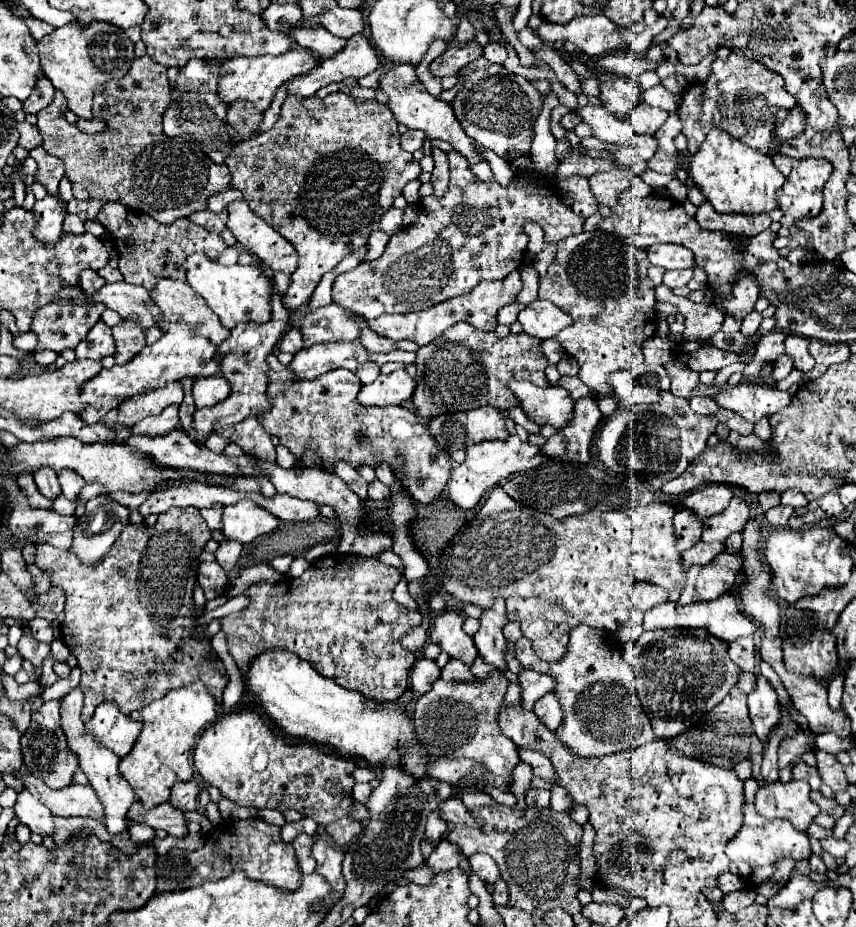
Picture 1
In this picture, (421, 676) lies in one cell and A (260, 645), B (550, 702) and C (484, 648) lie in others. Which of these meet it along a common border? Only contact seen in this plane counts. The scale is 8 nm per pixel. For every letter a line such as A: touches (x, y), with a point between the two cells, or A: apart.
A: touches (410, 671)
B: apart
C: apart

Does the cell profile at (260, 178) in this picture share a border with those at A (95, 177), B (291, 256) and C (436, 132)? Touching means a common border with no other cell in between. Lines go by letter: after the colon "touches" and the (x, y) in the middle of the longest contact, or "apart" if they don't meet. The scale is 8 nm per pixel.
A: touches (230, 174)
B: touches (275, 230)
C: touches (393, 114)

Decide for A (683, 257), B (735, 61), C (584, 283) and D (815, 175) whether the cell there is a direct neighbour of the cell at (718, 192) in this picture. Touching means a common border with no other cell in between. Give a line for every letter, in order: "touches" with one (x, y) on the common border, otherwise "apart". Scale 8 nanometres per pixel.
A: apart
B: touches (730, 136)
C: apart
D: touches (778, 190)

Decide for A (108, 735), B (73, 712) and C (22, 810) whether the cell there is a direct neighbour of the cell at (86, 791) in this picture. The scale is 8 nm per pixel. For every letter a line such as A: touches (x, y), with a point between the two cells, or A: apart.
A: apart
B: touches (99, 799)
C: touches (39, 800)

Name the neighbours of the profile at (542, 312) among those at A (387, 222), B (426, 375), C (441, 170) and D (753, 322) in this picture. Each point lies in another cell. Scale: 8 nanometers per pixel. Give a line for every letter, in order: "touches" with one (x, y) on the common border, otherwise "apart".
A: apart
B: touches (533, 336)
C: apart
D: apart

